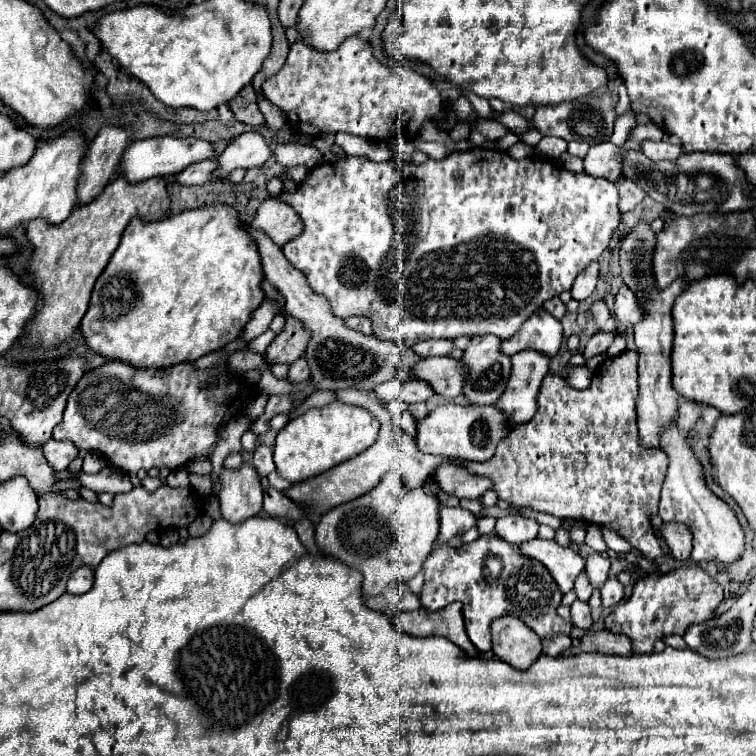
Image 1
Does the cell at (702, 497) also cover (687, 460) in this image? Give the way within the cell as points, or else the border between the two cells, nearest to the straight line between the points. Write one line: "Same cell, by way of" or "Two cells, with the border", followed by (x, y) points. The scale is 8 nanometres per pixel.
Same cell, by way of (690, 479)

